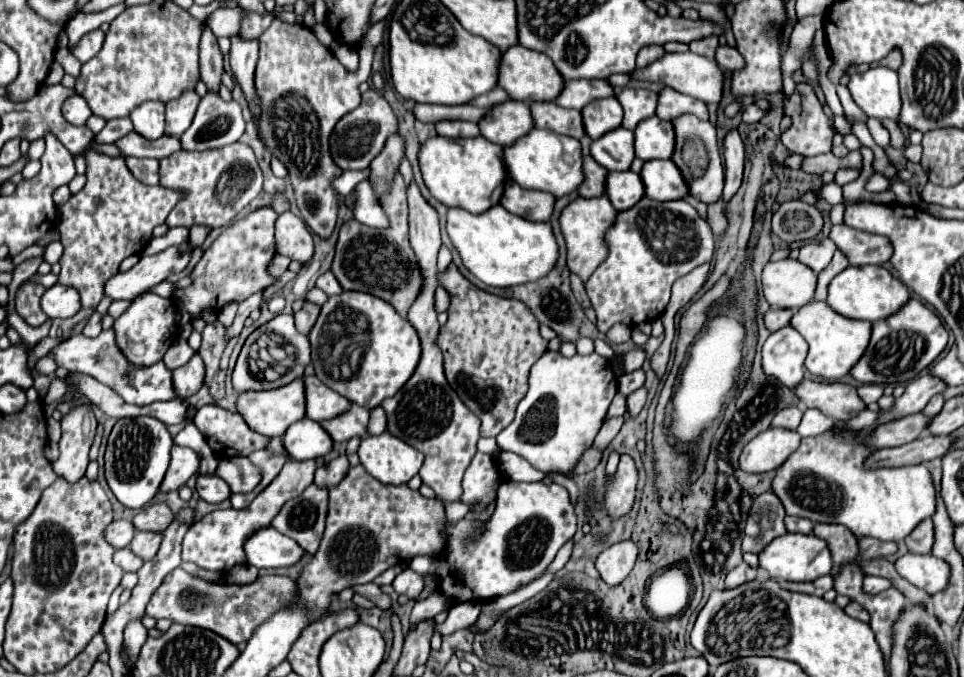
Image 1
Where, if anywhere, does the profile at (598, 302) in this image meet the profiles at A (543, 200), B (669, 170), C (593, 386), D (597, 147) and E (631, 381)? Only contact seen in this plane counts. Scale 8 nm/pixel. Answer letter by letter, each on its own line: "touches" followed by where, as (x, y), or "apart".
A: apart
B: touches (662, 201)
C: apart
D: apart
E: apart

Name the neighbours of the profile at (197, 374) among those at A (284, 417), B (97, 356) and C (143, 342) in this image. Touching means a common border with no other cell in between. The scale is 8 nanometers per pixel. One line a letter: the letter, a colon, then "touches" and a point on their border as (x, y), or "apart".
A: apart
B: touches (172, 384)
C: apart

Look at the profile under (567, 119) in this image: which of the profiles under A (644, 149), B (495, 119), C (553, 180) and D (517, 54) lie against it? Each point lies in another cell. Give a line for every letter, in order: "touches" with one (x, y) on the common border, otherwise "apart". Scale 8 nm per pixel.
A: apart
B: touches (531, 114)
C: touches (557, 133)
D: touches (542, 101)

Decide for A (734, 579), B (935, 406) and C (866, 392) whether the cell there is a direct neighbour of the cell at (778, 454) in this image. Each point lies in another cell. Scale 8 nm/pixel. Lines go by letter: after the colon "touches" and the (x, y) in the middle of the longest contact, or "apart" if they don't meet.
A: apart
B: apart
C: apart

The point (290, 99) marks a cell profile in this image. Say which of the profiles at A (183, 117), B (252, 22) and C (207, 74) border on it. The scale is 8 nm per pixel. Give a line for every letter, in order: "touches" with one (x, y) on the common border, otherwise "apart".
A: apart
B: touches (267, 28)
C: apart

